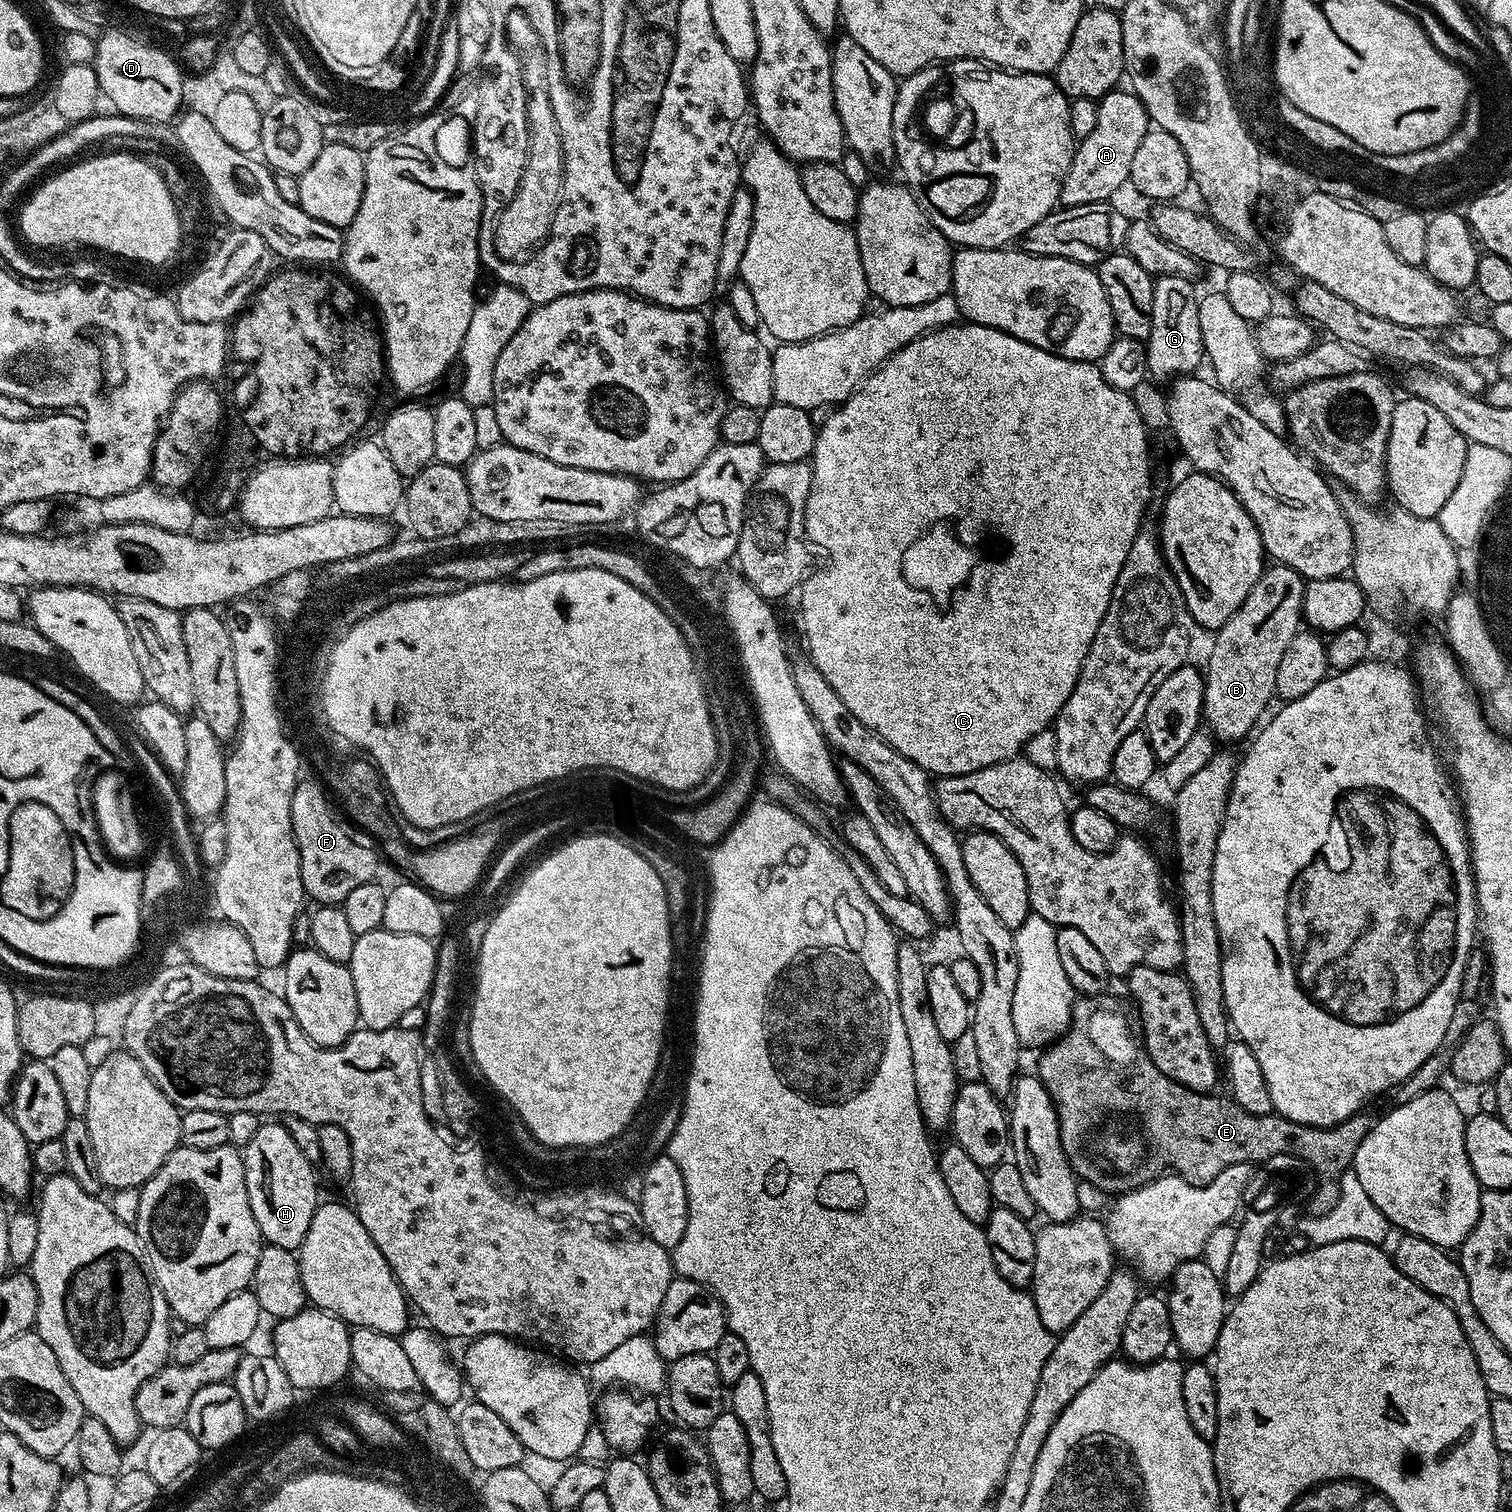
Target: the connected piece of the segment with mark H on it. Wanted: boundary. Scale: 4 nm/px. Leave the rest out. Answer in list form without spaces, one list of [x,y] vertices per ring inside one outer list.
[[[280,1122],[278,1124],[261,1123],[258,1134],[254,1134],[254,1138],[250,1138],[248,1145],[242,1149],[242,1159],[246,1194],[250,1202],[250,1210],[254,1214],[254,1222],[258,1222],[261,1237],[274,1246],[299,1249],[306,1238],[306,1230],[310,1230],[310,1222],[318,1207],[316,1176],[312,1173],[314,1164],[307,1160],[302,1151],[298,1150],[297,1142],[294,1142],[294,1138],[291,1137],[285,1125]]]

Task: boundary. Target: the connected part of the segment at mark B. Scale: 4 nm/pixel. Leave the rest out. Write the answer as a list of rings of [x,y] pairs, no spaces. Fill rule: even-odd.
[[[1273,563],[1265,567],[1258,582],[1254,582],[1254,590],[1246,594],[1246,602],[1238,606],[1238,610],[1221,628],[1215,629],[1216,641],[1212,644],[1212,653],[1208,656],[1208,668],[1206,667],[1204,677],[1203,714],[1207,731],[1215,739],[1217,736],[1220,740],[1240,740],[1248,731],[1251,733],[1261,723],[1260,715],[1263,714],[1264,707],[1274,700],[1276,690],[1274,674],[1278,674],[1278,661],[1282,659],[1286,645],[1302,628],[1302,594],[1305,583],[1304,577],[1298,574],[1298,570],[1290,566]]]

